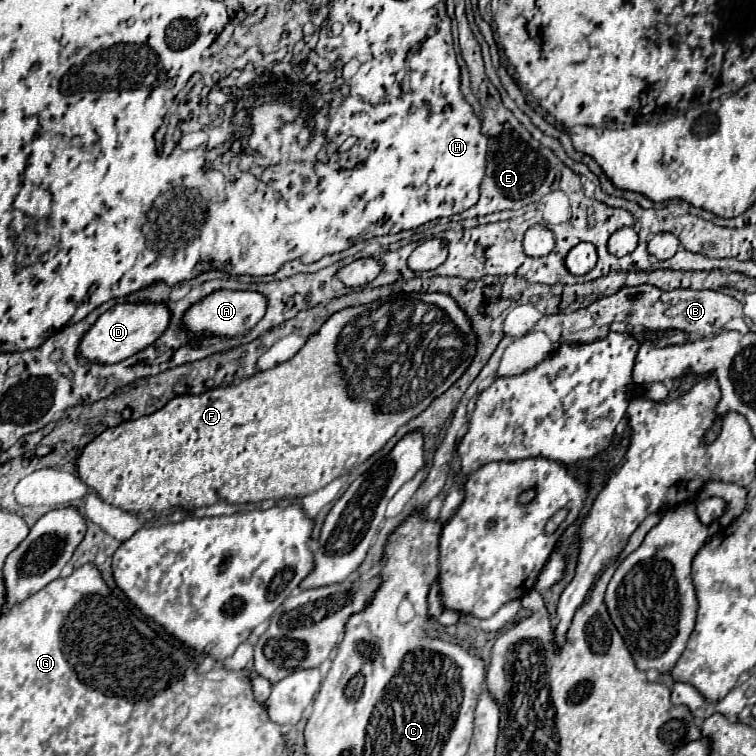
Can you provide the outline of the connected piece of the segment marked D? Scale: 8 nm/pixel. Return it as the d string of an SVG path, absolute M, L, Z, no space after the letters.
M119 303L111 307L107 313L103 313L95 321L95 325L83 335L83 341L79 343L79 357L103 365L119 363L135 355L139 349L151 345L157 337L163 335L167 325L169 325L169 311L163 303L141 303L141 305Z

